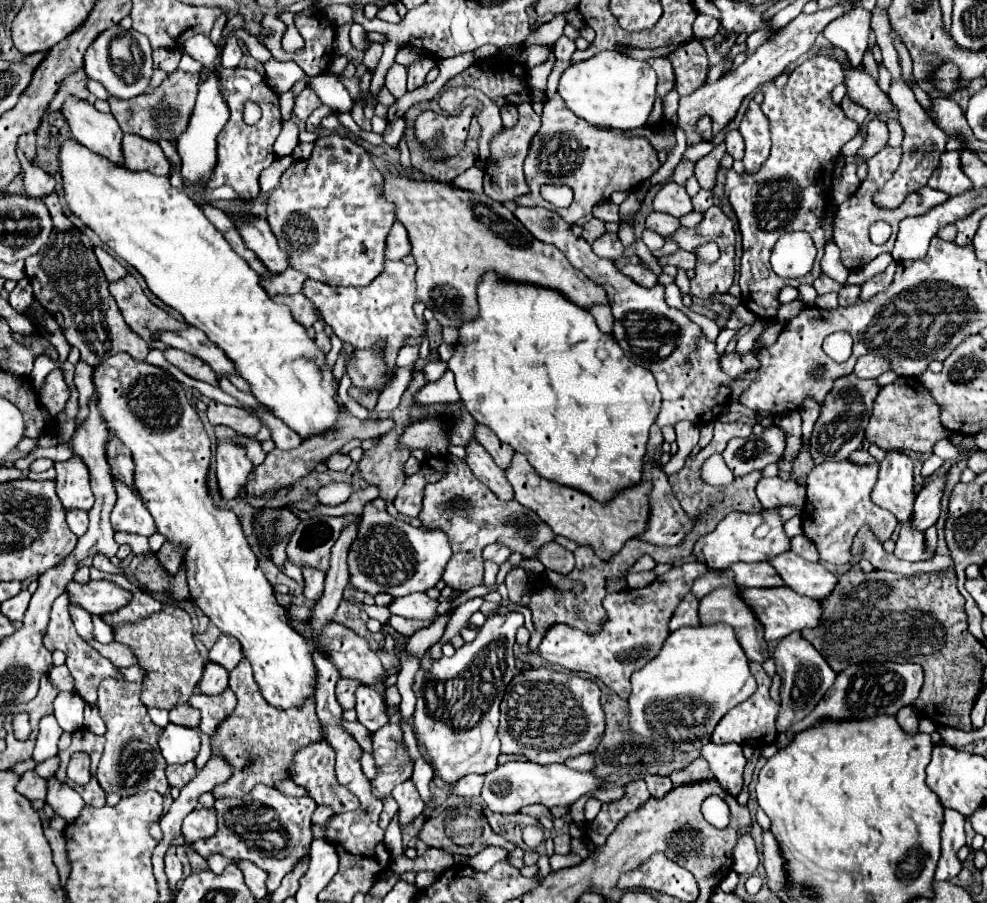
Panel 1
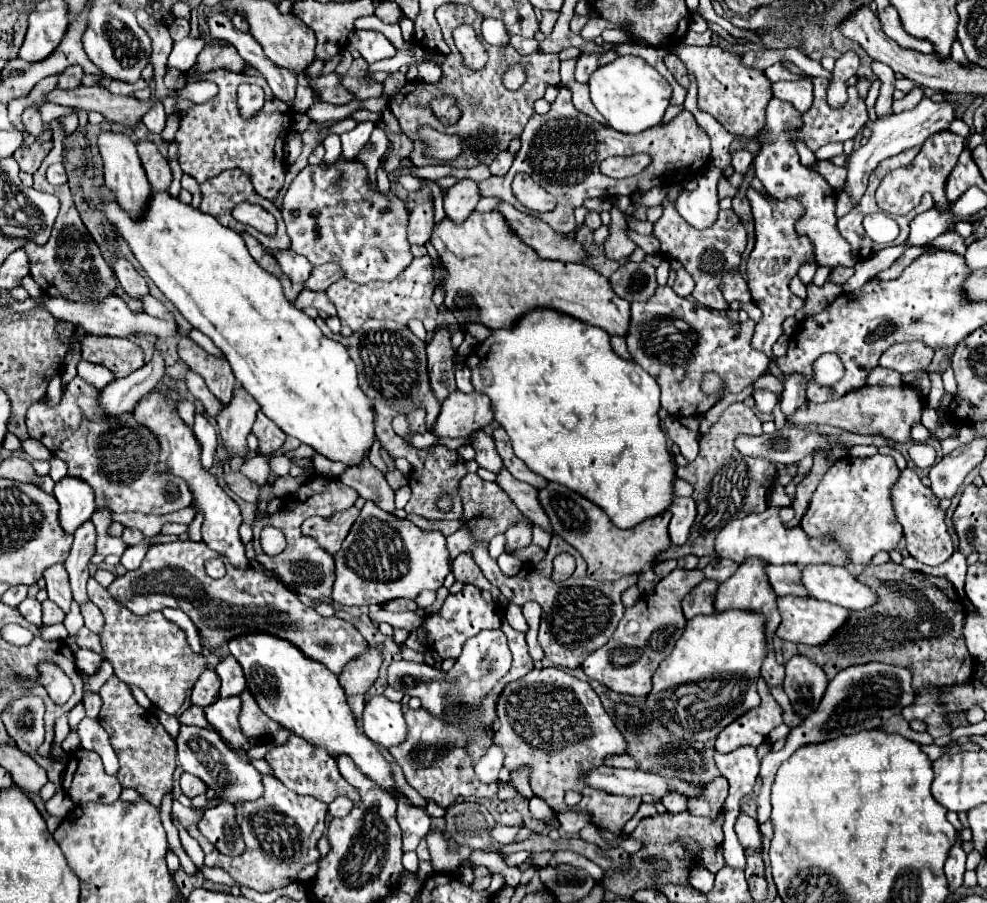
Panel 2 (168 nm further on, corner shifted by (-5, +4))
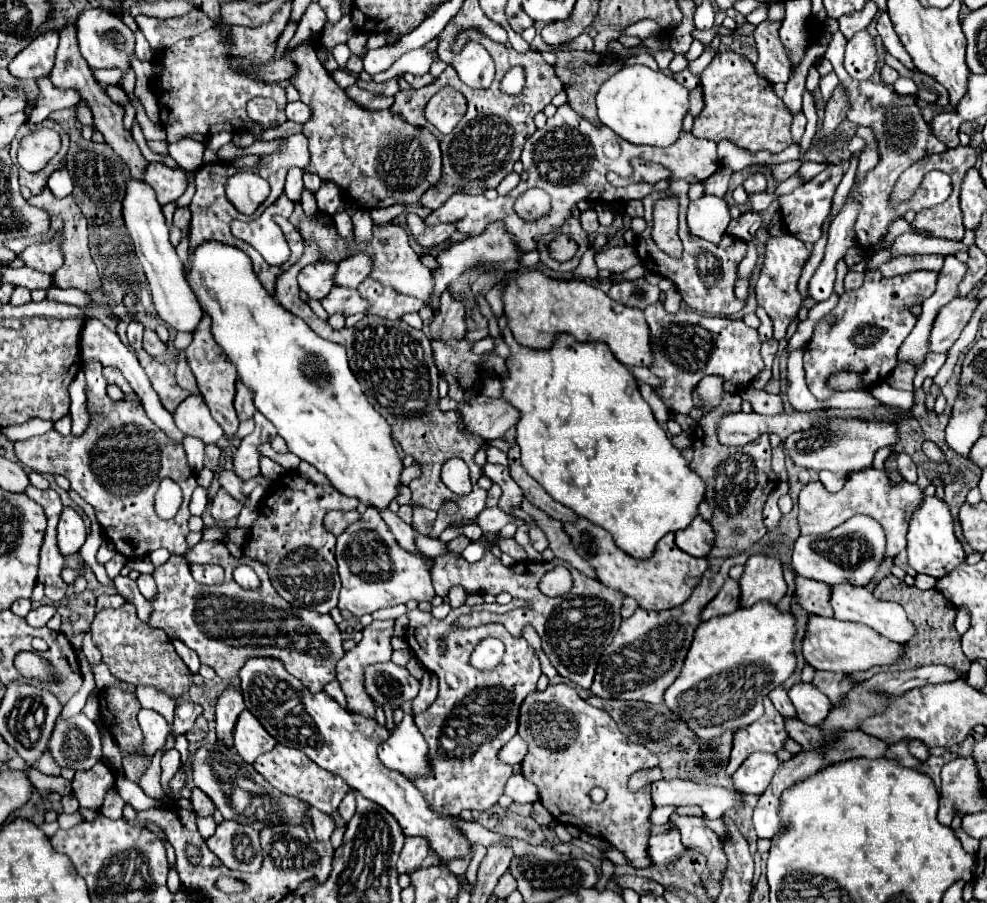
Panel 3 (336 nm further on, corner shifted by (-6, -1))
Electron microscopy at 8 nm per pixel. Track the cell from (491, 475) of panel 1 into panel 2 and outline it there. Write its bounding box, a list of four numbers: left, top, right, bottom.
[497,467,553,533]

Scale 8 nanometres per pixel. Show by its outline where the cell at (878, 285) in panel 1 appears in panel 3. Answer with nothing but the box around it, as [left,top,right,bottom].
[880,254,944,278]

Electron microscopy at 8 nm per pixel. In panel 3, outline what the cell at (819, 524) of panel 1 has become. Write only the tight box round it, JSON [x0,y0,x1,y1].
[798,468,924,556]

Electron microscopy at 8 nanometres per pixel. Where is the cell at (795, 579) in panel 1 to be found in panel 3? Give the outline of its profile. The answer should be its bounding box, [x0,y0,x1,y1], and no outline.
[830,584,916,644]

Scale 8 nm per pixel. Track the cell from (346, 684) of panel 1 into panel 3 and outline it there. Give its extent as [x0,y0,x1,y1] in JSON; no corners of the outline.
[336,620,394,718]

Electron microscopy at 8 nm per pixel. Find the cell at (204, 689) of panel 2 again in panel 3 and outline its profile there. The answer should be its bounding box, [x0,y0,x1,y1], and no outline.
[172,700,202,738]

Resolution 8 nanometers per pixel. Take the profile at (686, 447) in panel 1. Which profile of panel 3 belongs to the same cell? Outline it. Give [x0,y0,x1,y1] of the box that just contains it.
[564,518,708,610]

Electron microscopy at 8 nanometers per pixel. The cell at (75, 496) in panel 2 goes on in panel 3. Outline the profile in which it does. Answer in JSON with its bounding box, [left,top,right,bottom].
[58,508,86,556]

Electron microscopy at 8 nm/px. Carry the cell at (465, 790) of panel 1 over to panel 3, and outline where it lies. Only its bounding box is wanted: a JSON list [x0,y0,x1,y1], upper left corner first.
[500,736,528,766]

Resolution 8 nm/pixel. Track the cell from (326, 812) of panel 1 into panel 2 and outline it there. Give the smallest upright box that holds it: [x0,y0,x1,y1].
[329,797,353,817]

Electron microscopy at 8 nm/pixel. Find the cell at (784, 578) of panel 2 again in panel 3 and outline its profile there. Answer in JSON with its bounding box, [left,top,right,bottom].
[796,576,832,618]

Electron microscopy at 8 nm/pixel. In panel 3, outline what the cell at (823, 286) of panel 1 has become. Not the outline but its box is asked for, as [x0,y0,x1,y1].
[844,270,864,290]

